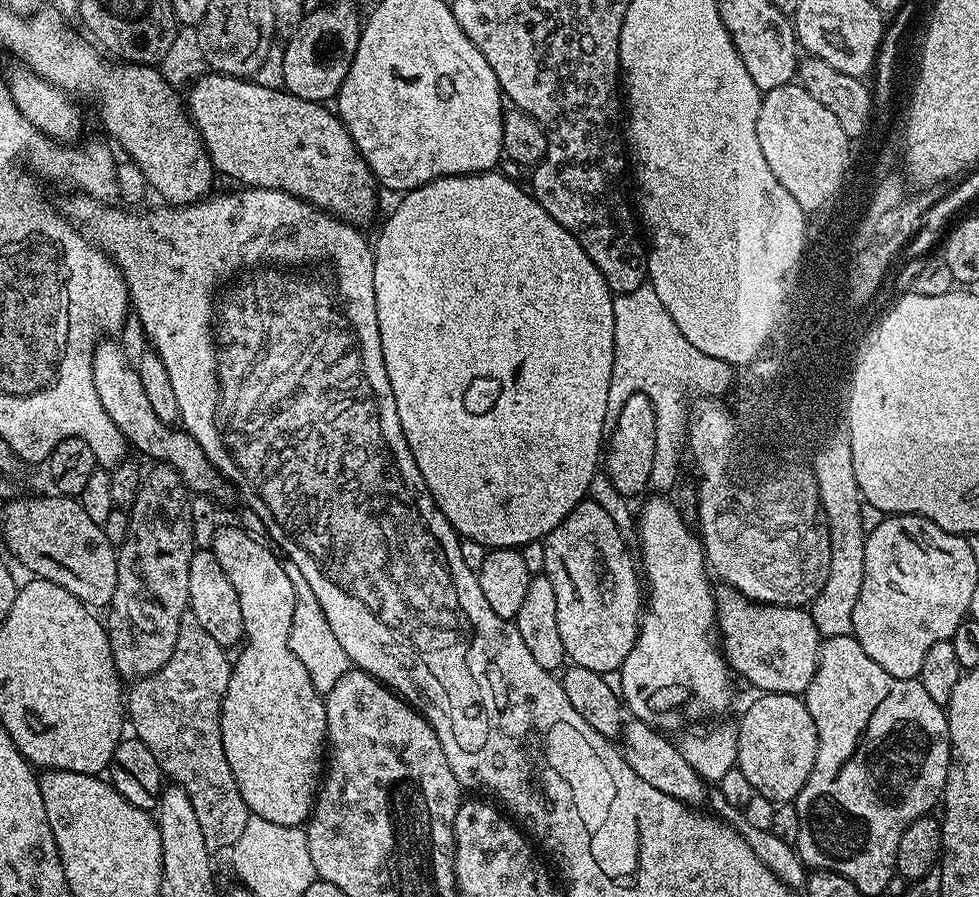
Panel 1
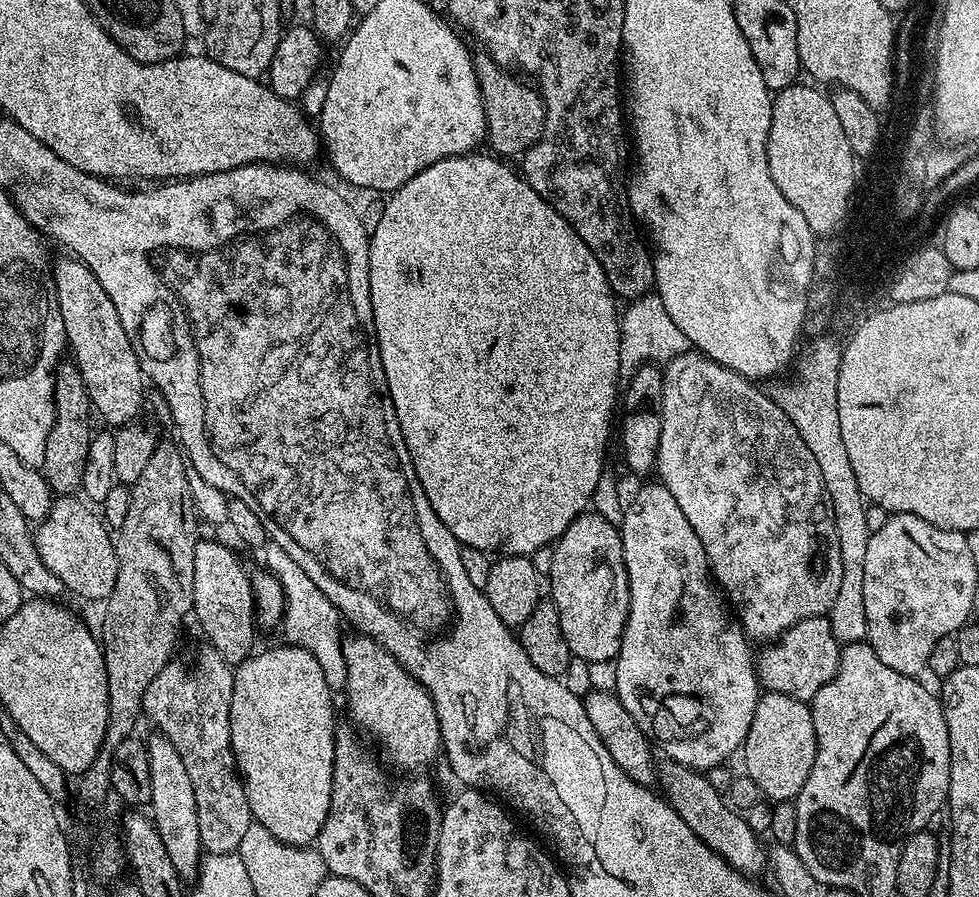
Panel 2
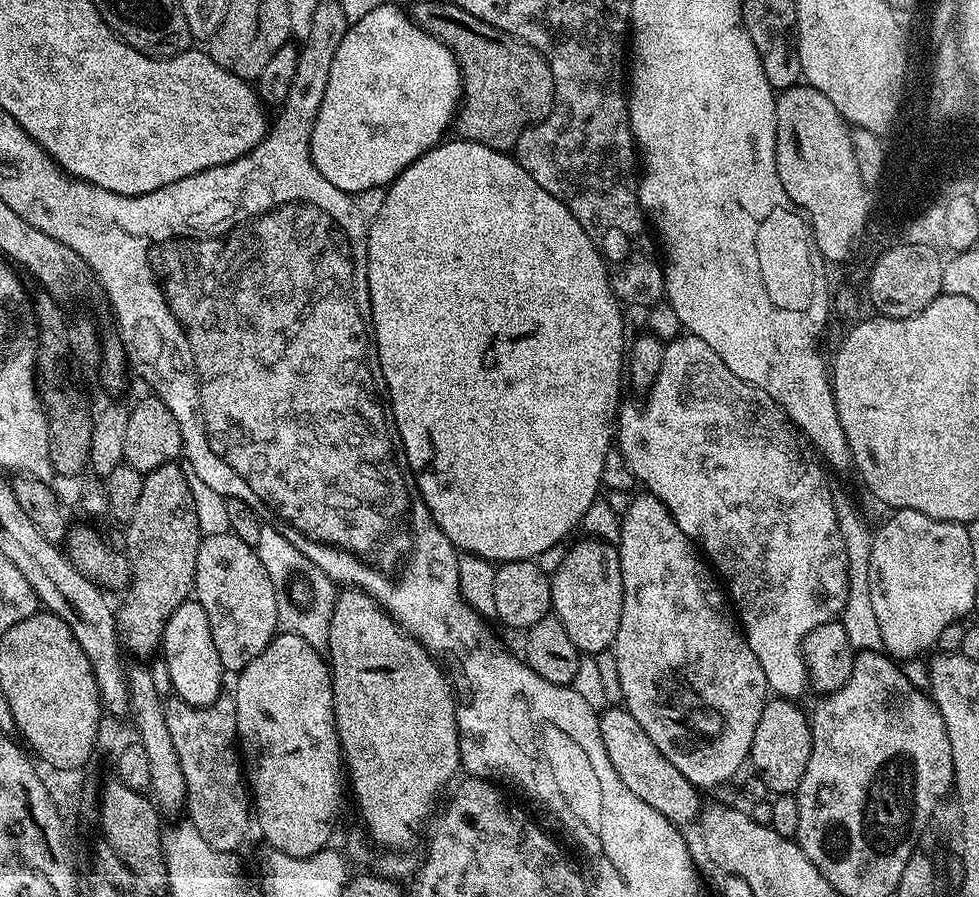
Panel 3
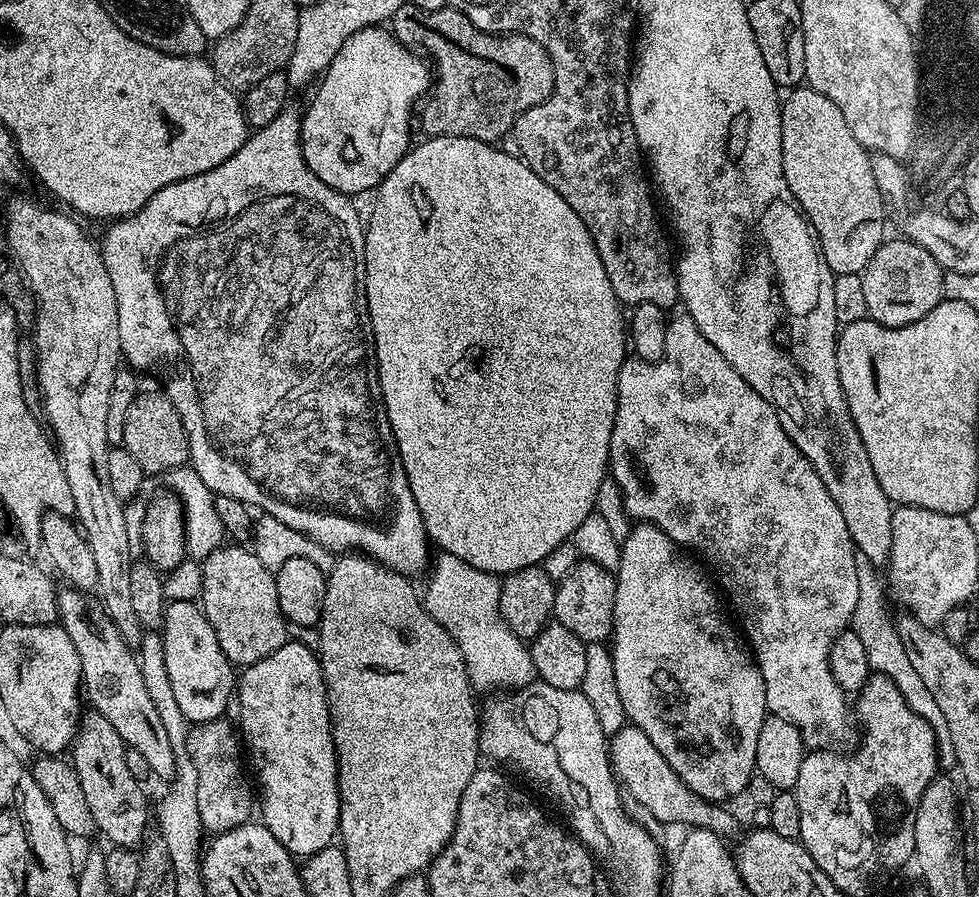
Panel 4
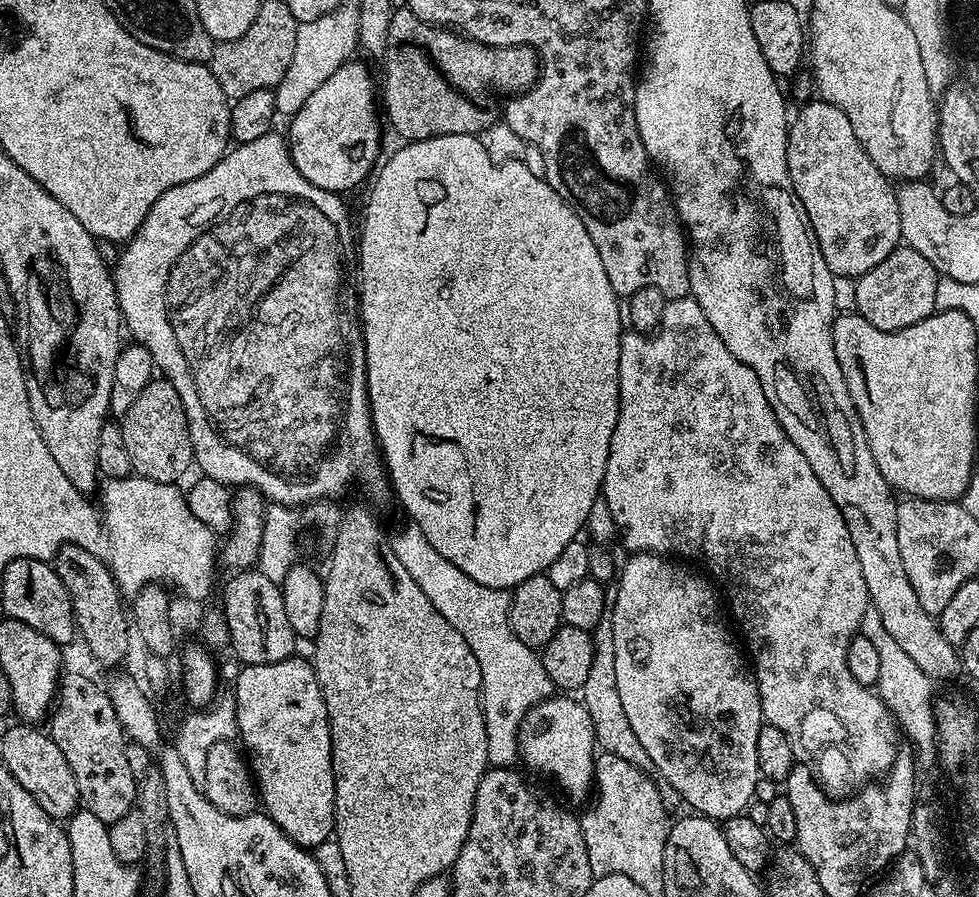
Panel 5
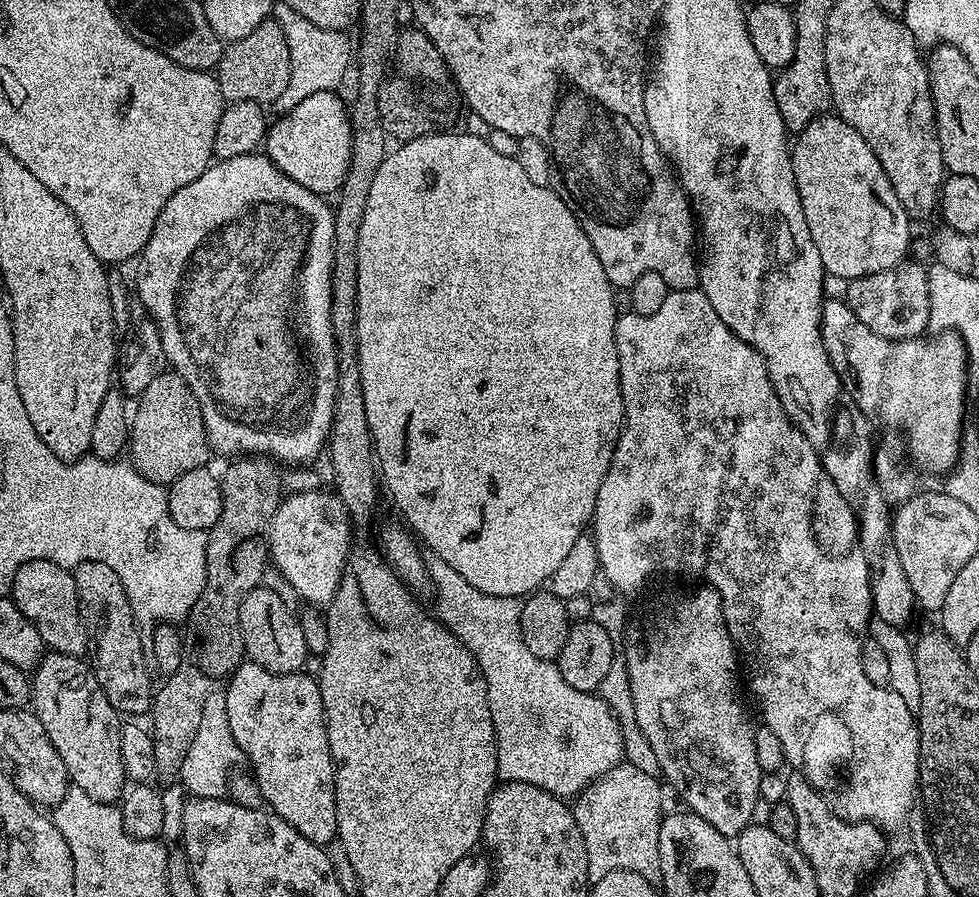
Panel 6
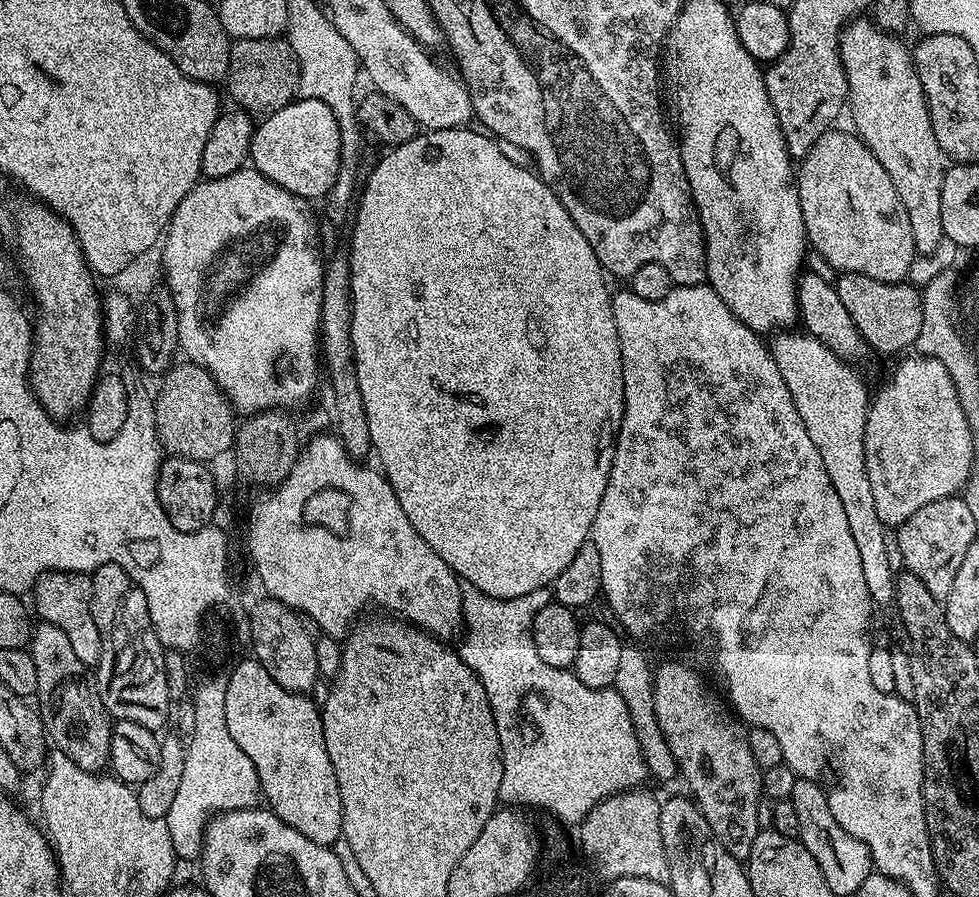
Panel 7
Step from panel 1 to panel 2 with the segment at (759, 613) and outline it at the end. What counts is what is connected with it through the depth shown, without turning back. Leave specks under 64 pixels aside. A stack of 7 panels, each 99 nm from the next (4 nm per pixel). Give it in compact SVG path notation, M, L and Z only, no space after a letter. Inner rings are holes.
M827 616L806 618L790 626L779 638L765 643L754 660L756 678L761 689L786 694L795 700L811 702L814 694L834 678L840 661L842 645L834 638Z

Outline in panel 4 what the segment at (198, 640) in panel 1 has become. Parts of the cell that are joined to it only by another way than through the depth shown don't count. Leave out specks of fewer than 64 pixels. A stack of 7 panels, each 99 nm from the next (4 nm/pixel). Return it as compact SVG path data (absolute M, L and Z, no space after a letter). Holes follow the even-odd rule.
M221 718L195 725L188 734L186 756L198 770L198 814L201 818L203 831L208 834L230 832L233 828L249 823L251 816L248 815L252 812L252 792L254 796L254 788L253 785L252 788L248 785L248 776L244 773L246 760L242 755L242 740L234 727L233 721L231 724L228 718Z

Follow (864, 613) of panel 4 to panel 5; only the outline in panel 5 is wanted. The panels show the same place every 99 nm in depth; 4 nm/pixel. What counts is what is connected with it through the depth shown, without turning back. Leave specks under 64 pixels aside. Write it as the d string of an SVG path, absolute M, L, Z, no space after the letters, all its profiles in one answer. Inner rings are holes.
M868 607L860 623L860 632L878 650L879 669L878 682L874 685L885 706L892 711L899 729L909 736L916 751L917 767L921 777L928 776L937 767L936 759L936 706L934 703L934 682L924 673L922 666L917 666L894 642L894 634L889 634L886 626L882 626L882 614L874 607Z

